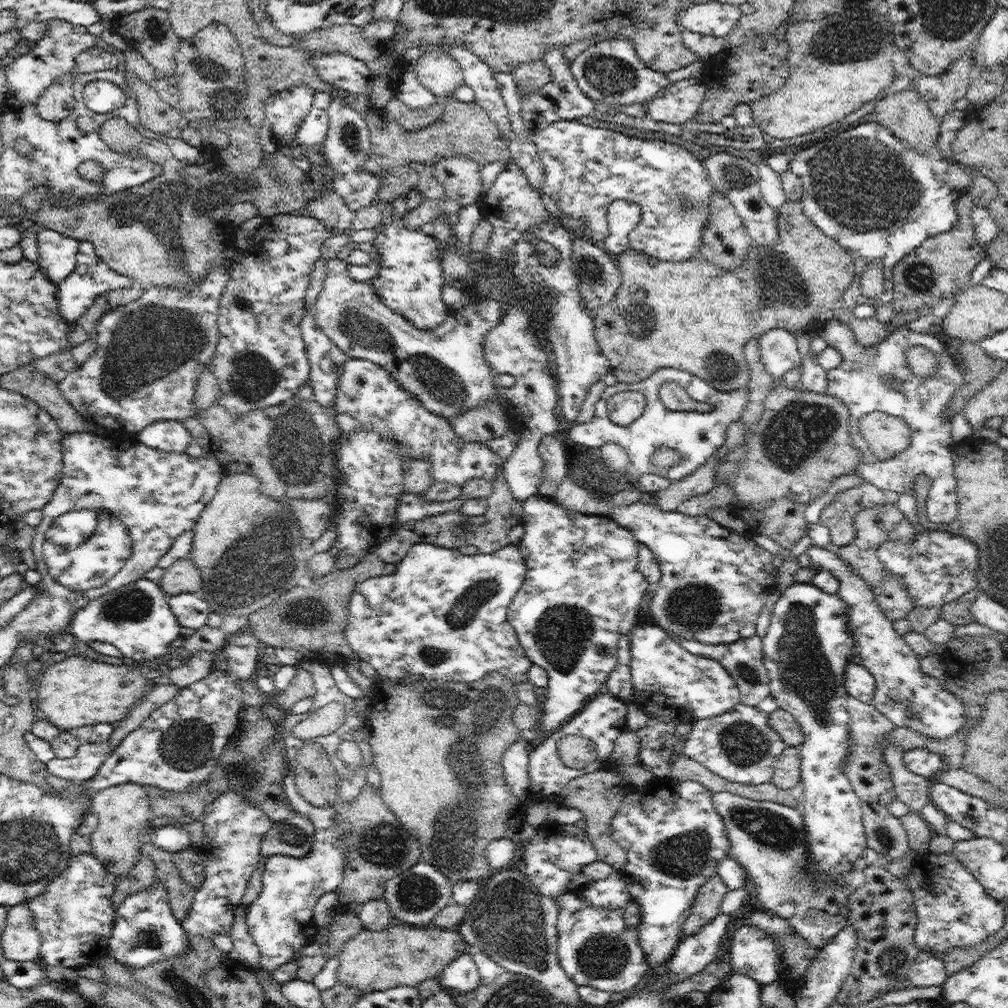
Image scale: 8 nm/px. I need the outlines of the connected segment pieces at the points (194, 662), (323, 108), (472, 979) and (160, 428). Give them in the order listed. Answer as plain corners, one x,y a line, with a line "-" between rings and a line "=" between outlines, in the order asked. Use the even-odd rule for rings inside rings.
202,651
187,658
182,666
166,670
169,682
183,689
202,680
212,670
213,656
212,652
=
314,92
314,101
310,112
303,118
295,136
295,144
300,146
316,146
323,144
329,127
328,107
332,96
325,92
=
468,948
462,956
445,966
441,974
436,976
442,991
449,995
464,994
474,990
481,983
472,951
=
163,420
148,424
147,428
135,436
136,440
145,446
177,453
185,451
192,440
183,423
177,420

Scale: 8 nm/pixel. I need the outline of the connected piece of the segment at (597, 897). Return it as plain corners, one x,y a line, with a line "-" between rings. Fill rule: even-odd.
614,873
602,880
593,881
590,886
582,886
570,890
578,893
583,899
590,901
596,908
608,910
626,910
626,904
632,901
628,884
621,874

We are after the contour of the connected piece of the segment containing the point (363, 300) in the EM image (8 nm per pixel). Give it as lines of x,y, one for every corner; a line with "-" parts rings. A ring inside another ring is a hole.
338,257
325,262
328,273
325,277
322,291
320,292
314,310
314,321
320,327
320,331
336,344
348,359
363,359
386,369
394,375
397,383
413,394
428,412
440,415
442,418
453,422
465,410
476,408
485,404
491,398
497,398
498,389
495,380
500,378
494,374
494,370
488,366
484,358
484,337
488,332
500,324
504,316
505,303
475,296
469,304
458,310
458,318
454,314
447,316
444,324
433,331
420,330
414,324
409,323
380,301
380,297
374,291
370,282
354,280
348,272
347,263

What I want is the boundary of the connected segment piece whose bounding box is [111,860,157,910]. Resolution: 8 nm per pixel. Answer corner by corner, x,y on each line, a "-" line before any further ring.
139,860
132,871
128,874
118,877
116,890
112,895
112,908
118,910
123,900
135,892
140,892
154,883
156,876
156,863
144,862

